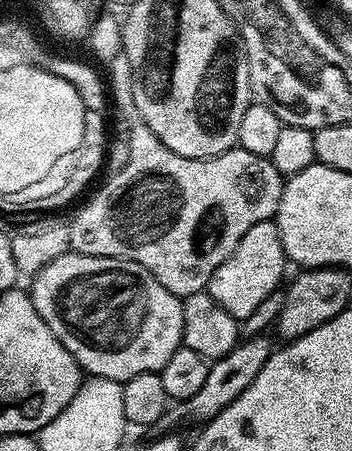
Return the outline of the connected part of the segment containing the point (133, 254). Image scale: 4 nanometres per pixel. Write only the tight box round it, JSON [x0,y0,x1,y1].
[70,54,285,298]

